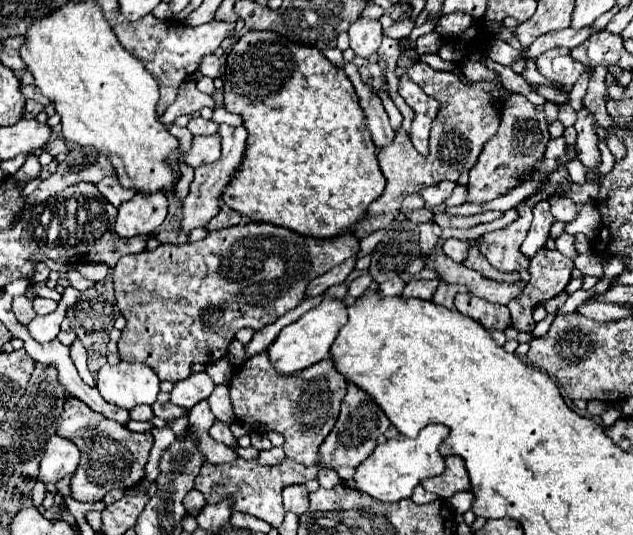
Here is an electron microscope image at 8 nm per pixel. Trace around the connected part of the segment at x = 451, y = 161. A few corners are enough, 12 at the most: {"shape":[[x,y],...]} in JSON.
{"shape":[[425,61],[407,73],[441,105],[427,157],[403,129],[379,149],[371,215],[469,171],[501,119],[491,91]]}

